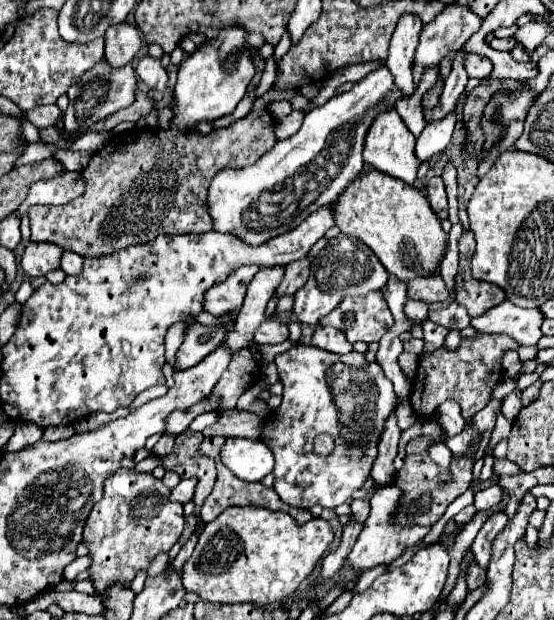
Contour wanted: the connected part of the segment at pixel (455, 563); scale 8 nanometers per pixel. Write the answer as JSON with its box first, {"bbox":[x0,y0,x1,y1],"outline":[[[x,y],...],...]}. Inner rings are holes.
{"bbox":[438,511,490,603],"outline":[[[478,511],[474,515],[474,519],[464,525],[464,529],[456,535],[454,543],[448,547],[448,553],[450,553],[450,571],[448,571],[448,579],[446,579],[446,585],[442,589],[442,595],[438,597],[438,603],[446,601],[450,591],[456,587],[456,581],[460,577],[460,565],[462,565],[464,553],[470,549],[470,545],[474,541],[474,535],[480,531],[480,525],[484,525],[484,521],[488,519],[488,513],[490,511]]]}

